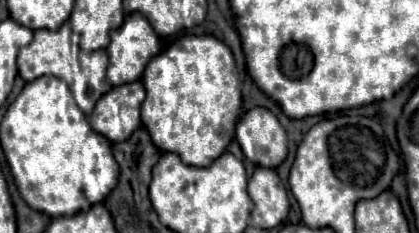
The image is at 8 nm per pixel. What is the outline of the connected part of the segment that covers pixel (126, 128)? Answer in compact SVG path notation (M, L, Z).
M138 80L112 88L88 114L90 126L110 142L130 138L130 134L140 126L140 106L144 96L144 86Z

